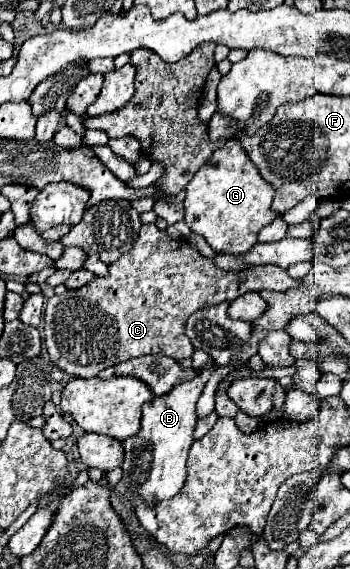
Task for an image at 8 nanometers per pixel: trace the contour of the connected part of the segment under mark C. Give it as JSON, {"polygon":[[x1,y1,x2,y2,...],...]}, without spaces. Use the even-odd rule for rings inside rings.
{"polygon":[[144,224,140,228,140,236,128,256,110,264,110,276,94,278,90,284,66,290,64,294,54,294,46,302,44,312,44,334,46,334,46,348,50,360,64,370,72,378,94,378,100,370,110,368,118,362,126,362,128,358,144,356,144,354,166,354,176,362,184,358,192,358,194,346,184,334,186,320,200,308,232,302,240,294,246,292,260,292,260,290,274,290,286,292,300,286,302,280,292,280,288,272,280,266,256,266,244,272,224,272,212,264,210,258,202,256,192,244,186,240,174,240,166,232,158,230,154,224]]}

